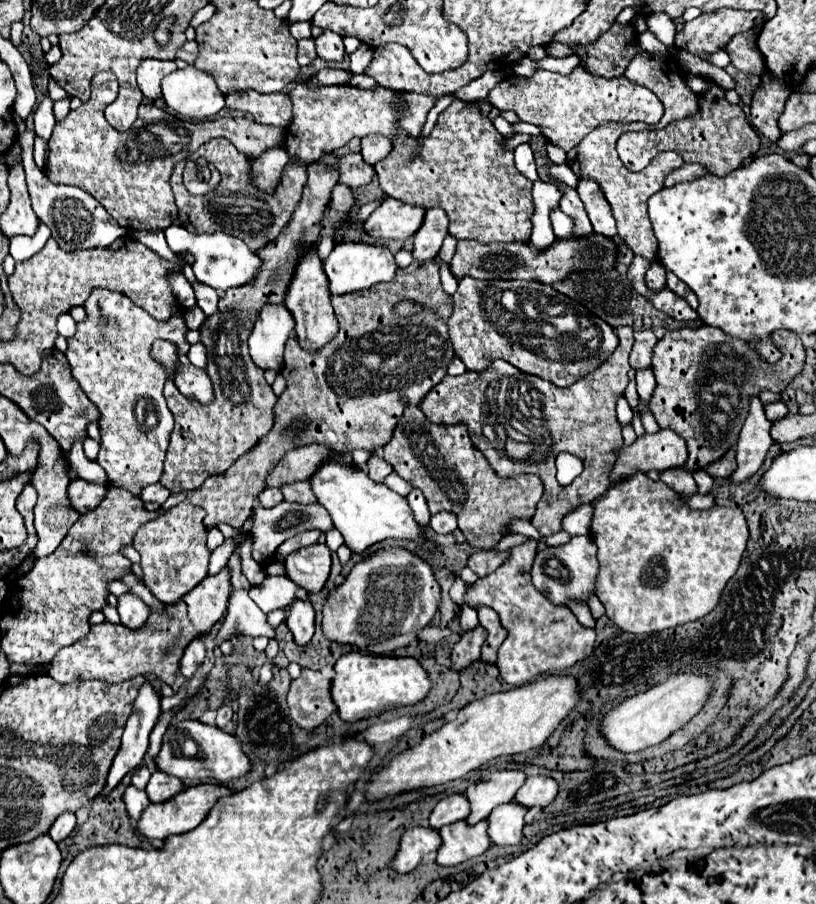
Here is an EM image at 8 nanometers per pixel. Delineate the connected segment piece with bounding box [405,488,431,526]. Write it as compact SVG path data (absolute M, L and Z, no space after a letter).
M413 488L413 490L405 496L405 500L407 500L407 504L411 506L415 520L417 520L421 526L427 526L431 516L429 516L429 508L427 508L427 502L425 502L423 492L419 492L417 488Z

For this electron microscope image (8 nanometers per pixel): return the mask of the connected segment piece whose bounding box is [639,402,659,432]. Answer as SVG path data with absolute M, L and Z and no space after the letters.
M639 402L639 412L641 412L641 422L645 426L645 432L657 432L659 426L657 426L653 414L649 412L649 406L645 406L645 402Z

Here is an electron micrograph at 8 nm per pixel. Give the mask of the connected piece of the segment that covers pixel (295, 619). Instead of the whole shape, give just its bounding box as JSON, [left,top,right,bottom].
[285,600,315,644]

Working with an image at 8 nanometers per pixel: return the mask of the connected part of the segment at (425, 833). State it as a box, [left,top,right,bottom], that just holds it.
[391,826,443,874]

